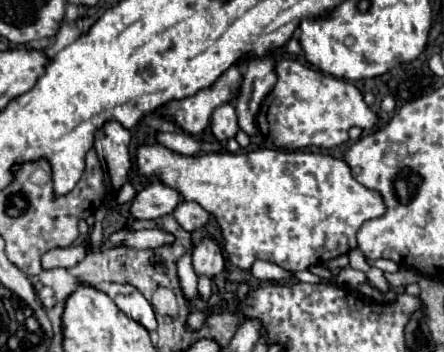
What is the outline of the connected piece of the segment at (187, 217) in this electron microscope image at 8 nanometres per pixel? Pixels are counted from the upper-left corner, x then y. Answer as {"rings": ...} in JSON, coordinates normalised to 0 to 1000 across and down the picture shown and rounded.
{"rings":[[[410,571],[396,599],[392,599],[392,616],[396,628],[419,651],[419,656],[441,656],[450,645],[464,639],[468,628],[468,599],[459,599],[446,577],[437,571]]]}

